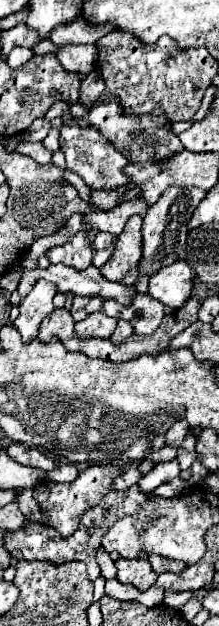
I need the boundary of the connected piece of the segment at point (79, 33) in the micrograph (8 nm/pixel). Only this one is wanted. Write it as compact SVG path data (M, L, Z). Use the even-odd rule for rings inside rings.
M81 17L73 23L61 25L51 31L49 39L55 45L65 45L65 43L95 43L99 37L103 37L107 31L115 27L93 27L91 23L81 21Z

